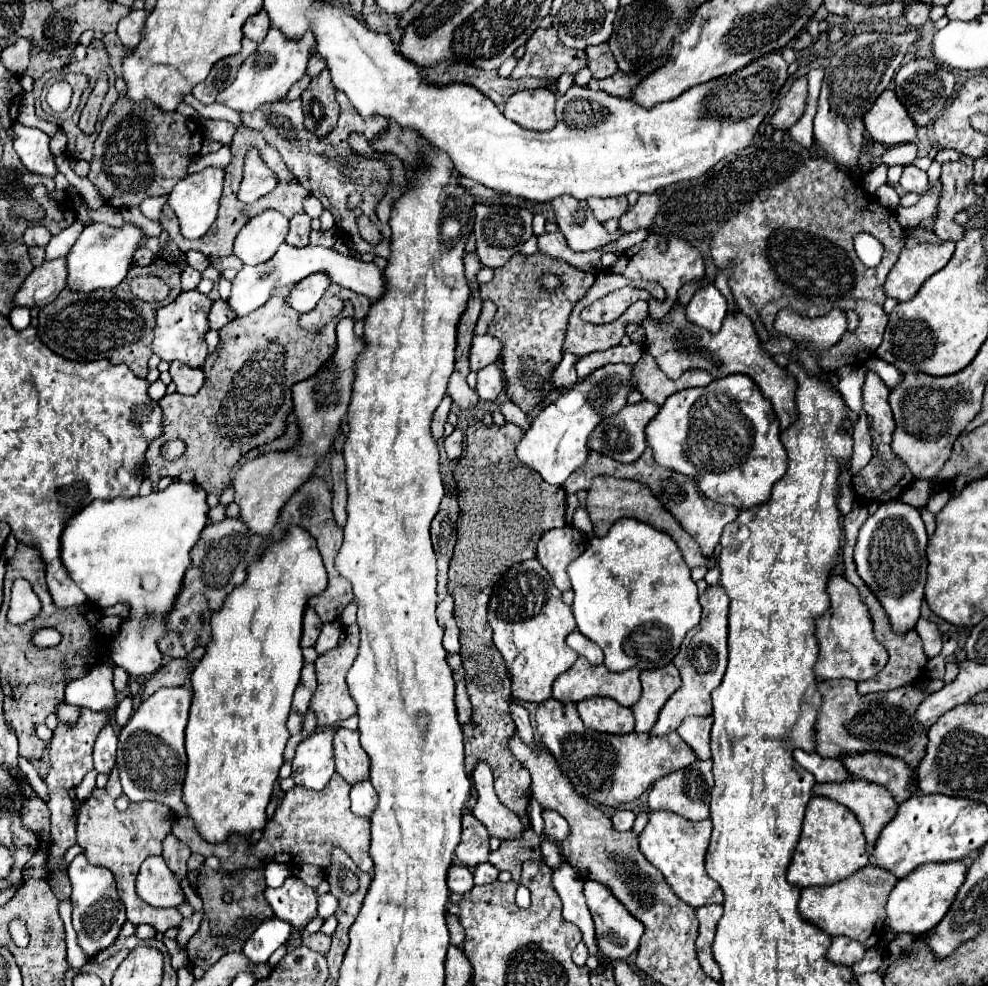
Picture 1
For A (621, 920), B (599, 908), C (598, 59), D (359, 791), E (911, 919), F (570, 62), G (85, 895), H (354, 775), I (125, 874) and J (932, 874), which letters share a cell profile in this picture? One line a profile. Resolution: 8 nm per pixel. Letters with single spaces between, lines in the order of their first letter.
A B
C
D
E J
F
G
H
I

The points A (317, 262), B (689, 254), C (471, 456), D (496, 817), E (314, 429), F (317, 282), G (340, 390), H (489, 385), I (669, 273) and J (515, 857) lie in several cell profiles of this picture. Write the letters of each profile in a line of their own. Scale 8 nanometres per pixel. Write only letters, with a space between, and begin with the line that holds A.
A
B I
C
D
E G
F
H
J

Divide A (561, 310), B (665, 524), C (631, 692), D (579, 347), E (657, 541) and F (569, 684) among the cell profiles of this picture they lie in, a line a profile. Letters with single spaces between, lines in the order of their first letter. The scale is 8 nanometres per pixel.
A
B
C F
D
E

